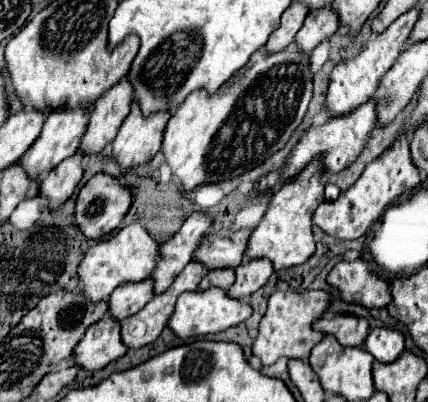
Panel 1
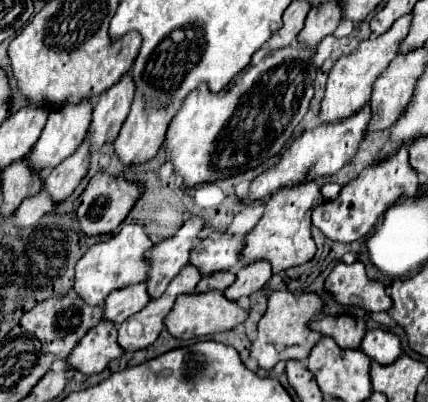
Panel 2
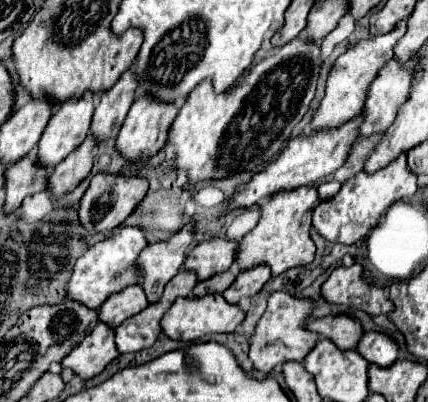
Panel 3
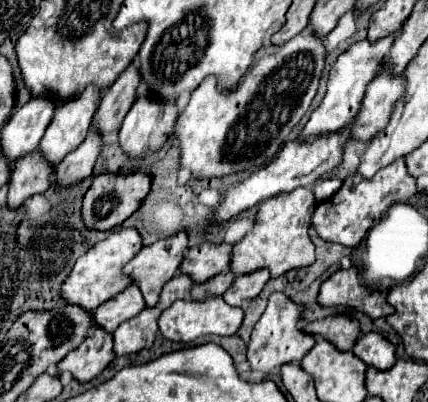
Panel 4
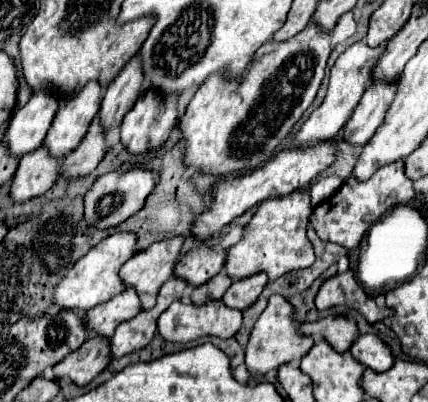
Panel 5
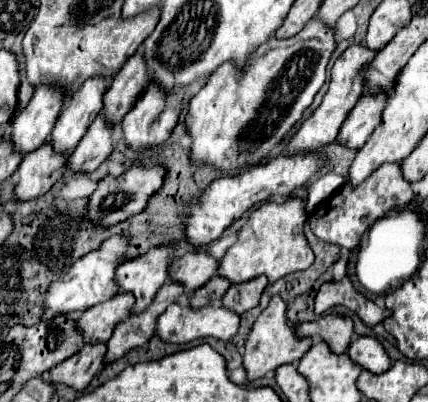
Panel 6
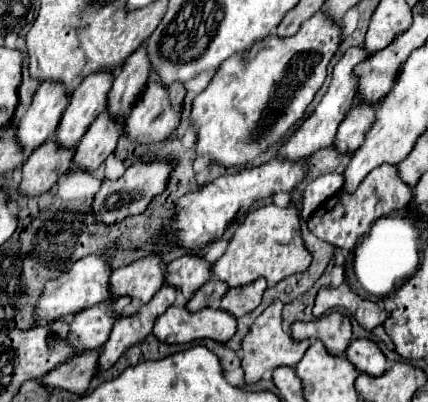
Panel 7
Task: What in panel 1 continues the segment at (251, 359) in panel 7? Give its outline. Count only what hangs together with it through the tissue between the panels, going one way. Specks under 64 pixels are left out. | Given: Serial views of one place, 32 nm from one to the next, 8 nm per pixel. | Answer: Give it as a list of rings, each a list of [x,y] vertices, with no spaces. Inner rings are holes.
[[[306,290],[306,292],[274,292],[268,300],[268,310],[260,320],[258,338],[252,344],[252,354],[260,358],[262,366],[272,366],[278,358],[298,358],[306,360],[310,350],[324,338],[322,332],[312,330],[312,322],[320,318],[330,304],[330,294],[324,290]]]

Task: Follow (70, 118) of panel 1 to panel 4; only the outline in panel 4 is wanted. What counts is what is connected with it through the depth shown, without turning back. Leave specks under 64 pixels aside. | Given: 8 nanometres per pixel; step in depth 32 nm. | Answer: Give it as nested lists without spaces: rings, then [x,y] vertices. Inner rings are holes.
[[[90,84],[88,88],[84,88],[84,92],[80,92],[80,96],[58,104],[54,120],[50,122],[40,142],[42,154],[52,164],[58,164],[68,152],[76,150],[78,144],[82,144],[86,132],[90,130],[92,116],[98,110],[98,100],[100,88]]]

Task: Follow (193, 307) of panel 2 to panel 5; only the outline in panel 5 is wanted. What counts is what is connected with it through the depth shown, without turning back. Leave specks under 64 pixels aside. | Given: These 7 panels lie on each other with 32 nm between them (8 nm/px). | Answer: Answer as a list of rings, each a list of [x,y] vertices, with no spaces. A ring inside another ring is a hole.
[[[180,300],[174,302],[170,308],[162,312],[158,318],[158,332],[164,340],[168,342],[192,342],[200,336],[218,336],[218,338],[232,338],[242,324],[242,312],[236,312],[224,302],[208,302],[204,306],[194,306],[194,304],[182,304]]]

